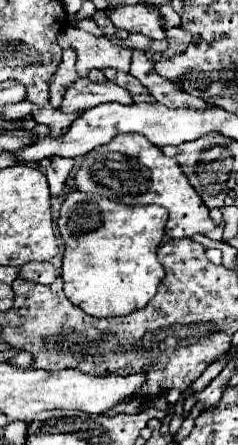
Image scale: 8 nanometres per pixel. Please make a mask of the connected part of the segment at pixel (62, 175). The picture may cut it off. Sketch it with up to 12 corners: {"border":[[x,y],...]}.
{"border":[[52,157],[46,169],[52,197],[64,191],[72,159]]}

